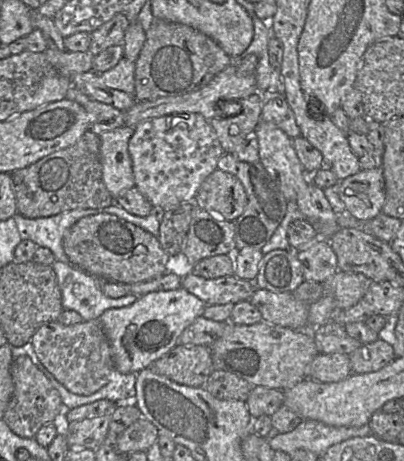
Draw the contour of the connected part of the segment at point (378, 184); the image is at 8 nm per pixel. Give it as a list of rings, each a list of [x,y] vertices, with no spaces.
[[[382,167],[360,170],[339,181],[338,193],[346,212],[356,219],[367,221],[380,212],[385,201],[385,182]]]

